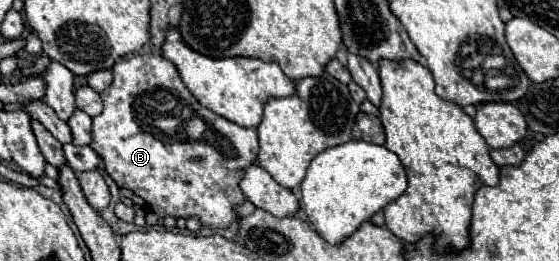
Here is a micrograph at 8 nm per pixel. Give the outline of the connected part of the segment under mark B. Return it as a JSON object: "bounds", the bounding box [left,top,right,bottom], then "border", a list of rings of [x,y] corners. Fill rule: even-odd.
{"bounds":[91,53,259,227],"border":[[[151,53],[115,63],[113,83],[103,91],[103,105],[101,115],[93,117],[91,147],[119,187],[131,189],[161,215],[197,215],[203,225],[213,227],[227,227],[231,221],[239,219],[233,205],[245,201],[239,181],[259,151],[255,129],[235,125],[233,121],[203,107],[183,85],[173,63]],[[169,93],[183,99],[205,121],[207,129],[201,139],[175,141],[151,129],[147,117],[153,107],[163,107]]]}

